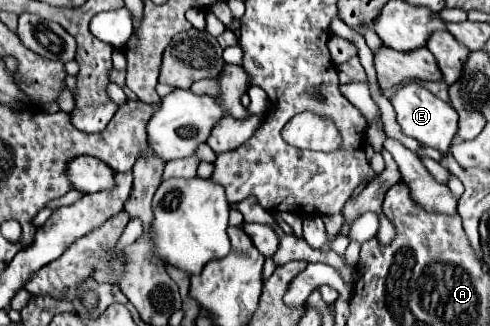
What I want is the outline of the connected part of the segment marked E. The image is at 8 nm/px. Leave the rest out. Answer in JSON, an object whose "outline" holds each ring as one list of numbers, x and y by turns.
{"outline":[[406,81,390,97,390,103,396,111,396,119,398,119,398,125,400,125,404,135,414,137,416,141,420,141,420,145,434,147,442,153,448,153,450,141,458,131,458,113,450,107,450,103,438,99,436,95,432,95,428,89,424,89,422,85,414,83,414,81]]}

